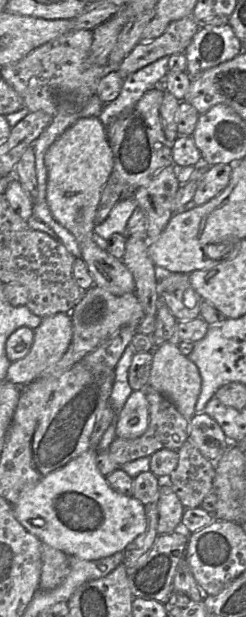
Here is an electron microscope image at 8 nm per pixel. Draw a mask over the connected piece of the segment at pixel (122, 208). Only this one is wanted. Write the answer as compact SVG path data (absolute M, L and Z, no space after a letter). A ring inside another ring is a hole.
M134 197L120 199L111 209L107 218L94 227L94 242L103 250L107 248L107 240L114 233L125 235L126 225L137 202Z

